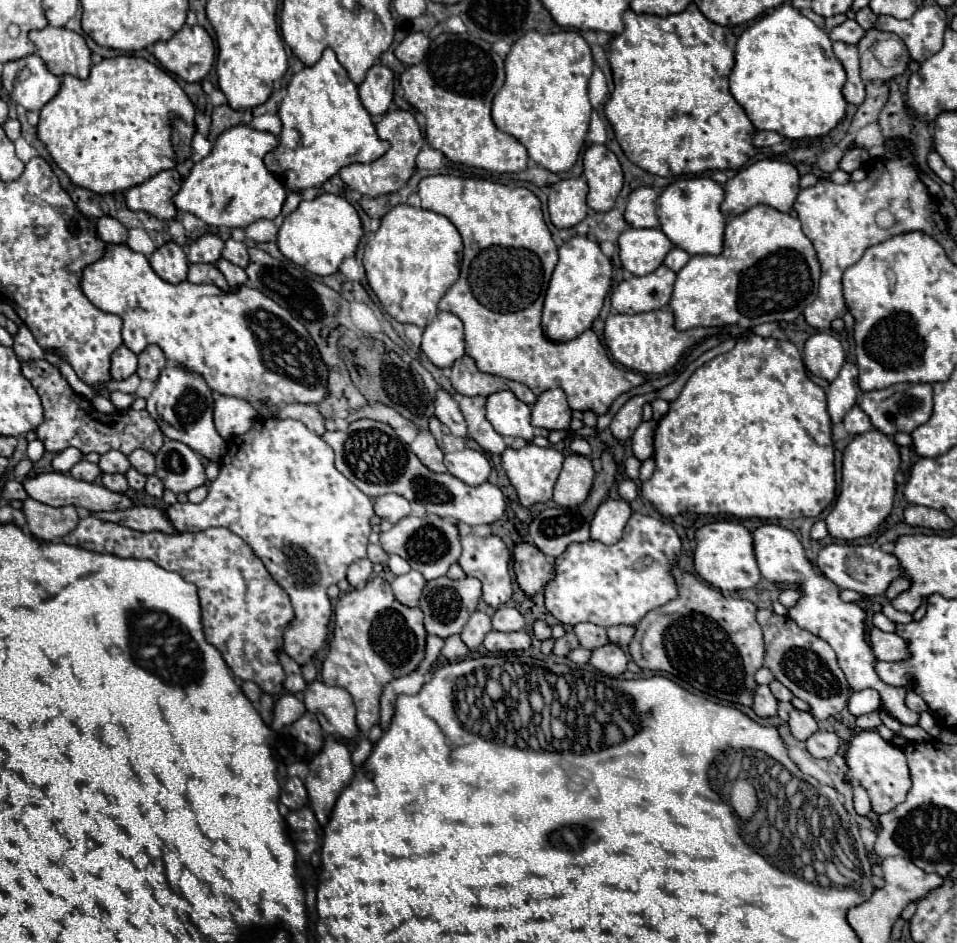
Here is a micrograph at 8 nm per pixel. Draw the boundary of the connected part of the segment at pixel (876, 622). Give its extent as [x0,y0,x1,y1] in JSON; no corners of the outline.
[873,612,895,632]

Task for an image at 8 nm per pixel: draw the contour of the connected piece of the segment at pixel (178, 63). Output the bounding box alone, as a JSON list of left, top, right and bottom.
[153,24,215,82]

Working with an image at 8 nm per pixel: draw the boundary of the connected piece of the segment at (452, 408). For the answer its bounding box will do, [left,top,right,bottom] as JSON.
[435,388,467,436]

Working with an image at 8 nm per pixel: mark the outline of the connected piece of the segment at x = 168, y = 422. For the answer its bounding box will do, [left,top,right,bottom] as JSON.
[147,364,227,462]

